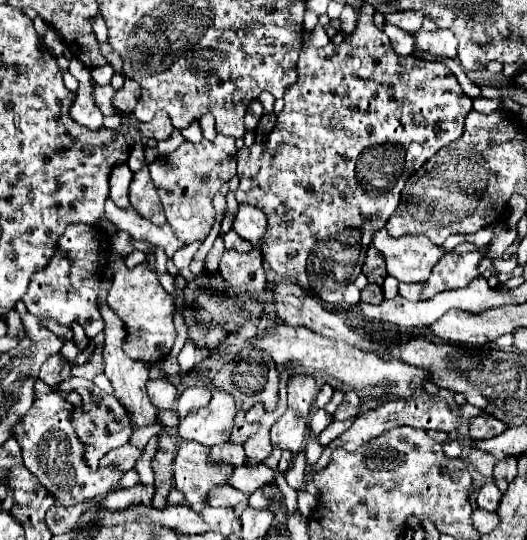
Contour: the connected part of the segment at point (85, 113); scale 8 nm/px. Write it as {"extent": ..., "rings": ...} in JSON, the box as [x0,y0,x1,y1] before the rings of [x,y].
{"extent":[68,58,102,128],"rings":[[[72,58],[70,60],[70,68],[68,72],[78,80],[78,92],[76,92],[76,100],[74,106],[70,108],[70,116],[88,128],[100,128],[102,126],[102,112],[94,102],[94,80],[90,76],[90,70],[86,70],[86,66],[80,64],[80,60]]]}

